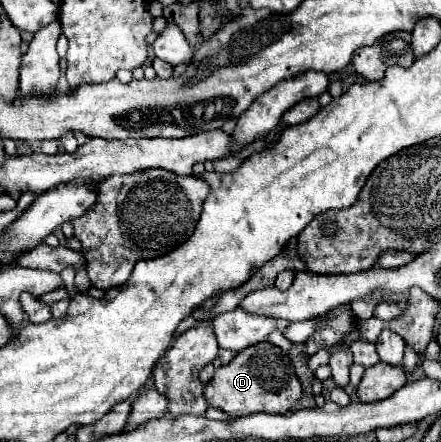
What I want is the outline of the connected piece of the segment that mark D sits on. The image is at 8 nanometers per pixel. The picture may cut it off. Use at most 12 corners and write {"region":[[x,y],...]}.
{"region":[[260,342],[204,388],[208,406],[242,418],[286,414],[300,396],[290,358]]}

